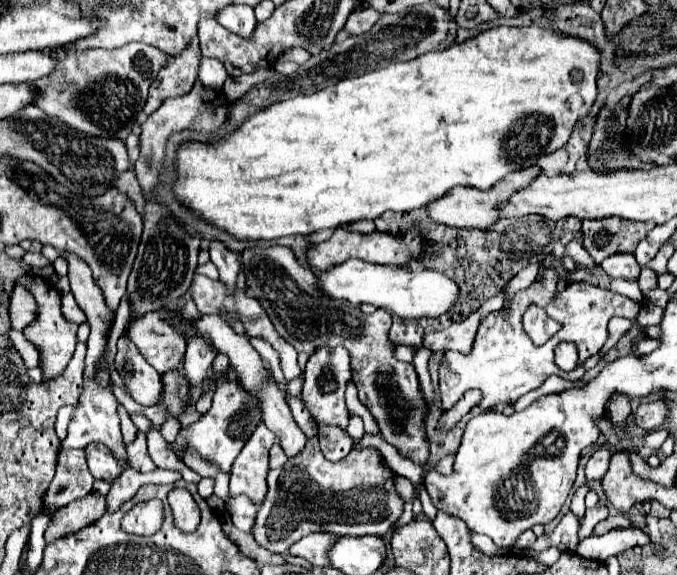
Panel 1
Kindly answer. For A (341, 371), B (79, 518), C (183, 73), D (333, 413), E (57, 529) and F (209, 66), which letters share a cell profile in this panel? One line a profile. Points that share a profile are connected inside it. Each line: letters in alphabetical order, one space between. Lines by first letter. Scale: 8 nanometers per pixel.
A D
B E
C
F

